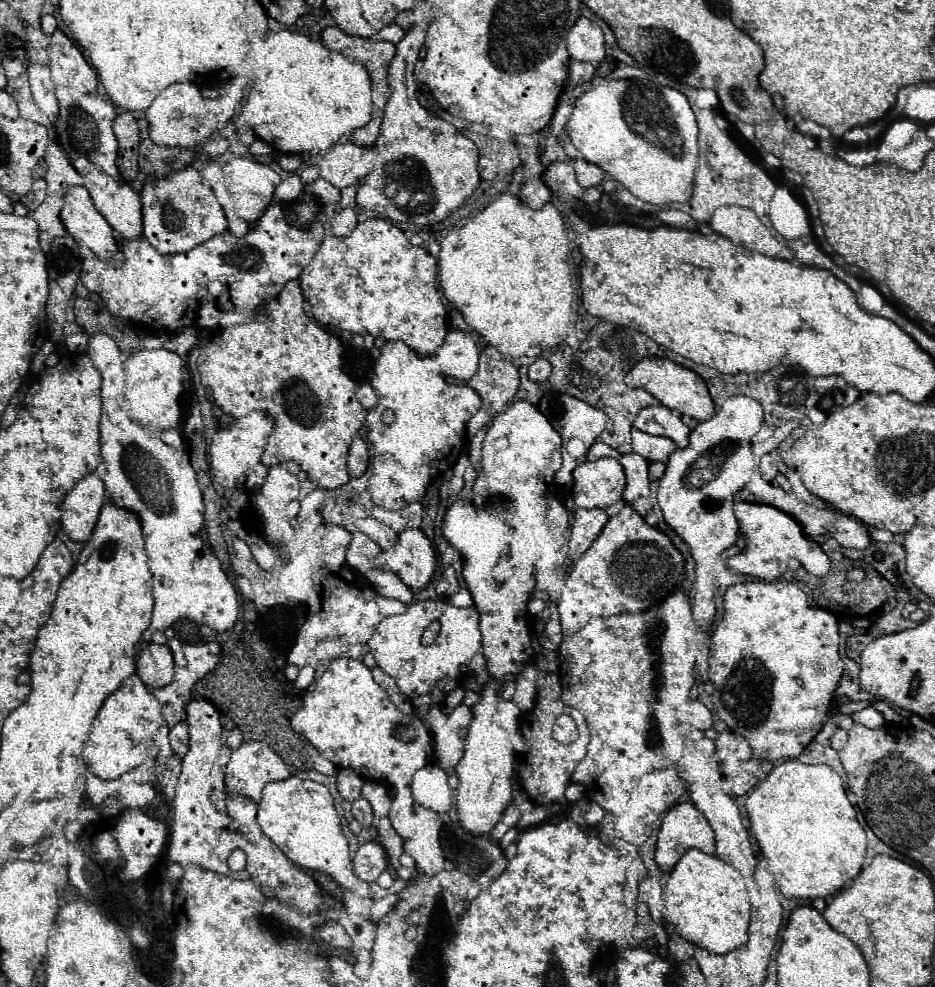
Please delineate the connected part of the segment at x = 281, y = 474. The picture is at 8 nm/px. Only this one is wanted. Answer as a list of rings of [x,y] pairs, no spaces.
[[[276,465],[268,469],[268,477],[264,479],[264,485],[260,493],[268,499],[270,505],[274,507],[284,507],[290,501],[298,499],[300,493],[300,479],[290,473],[286,467]]]

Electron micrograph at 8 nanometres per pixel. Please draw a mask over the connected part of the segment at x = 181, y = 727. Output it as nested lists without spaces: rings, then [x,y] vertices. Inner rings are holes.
[[[180,721],[180,723],[176,723],[172,729],[170,729],[170,745],[172,745],[172,751],[176,753],[176,755],[184,755],[186,753],[186,749],[188,749],[188,723],[184,723],[184,721]]]

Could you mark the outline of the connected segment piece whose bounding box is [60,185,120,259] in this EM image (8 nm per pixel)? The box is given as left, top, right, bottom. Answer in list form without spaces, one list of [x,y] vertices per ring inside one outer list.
[[[72,187],[60,211],[66,231],[100,259],[120,259],[118,241],[108,221],[94,209],[86,187]]]

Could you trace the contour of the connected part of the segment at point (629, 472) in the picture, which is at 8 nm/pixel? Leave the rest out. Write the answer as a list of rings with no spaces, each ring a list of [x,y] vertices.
[[[638,453],[620,455],[620,465],[624,467],[626,485],[624,485],[624,503],[632,503],[638,497],[648,495],[648,461]]]

